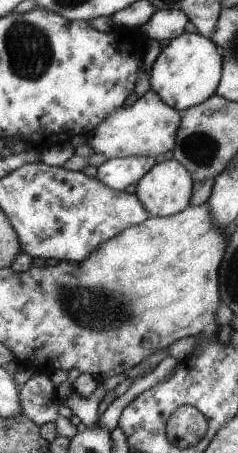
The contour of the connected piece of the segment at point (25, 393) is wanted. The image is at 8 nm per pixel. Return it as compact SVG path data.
M34 373L18 387L22 414L37 426L54 422L57 413L56 386L49 381L49 375Z

